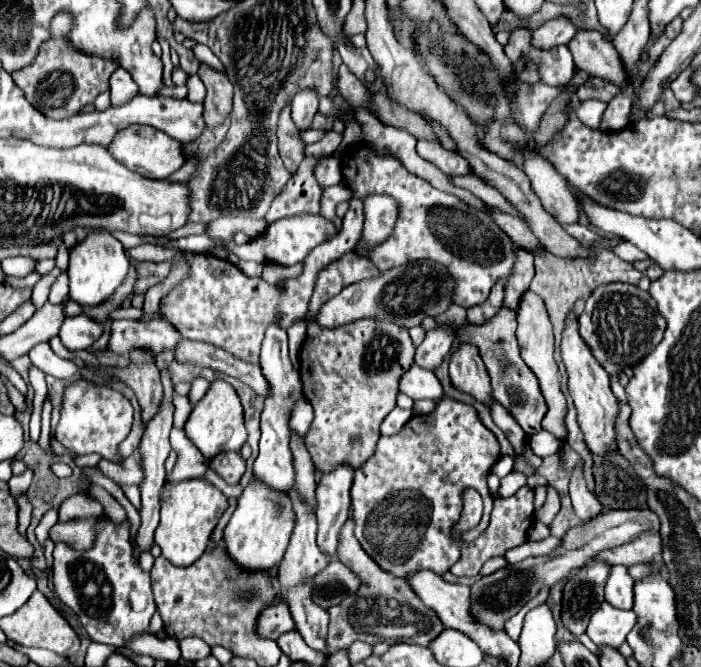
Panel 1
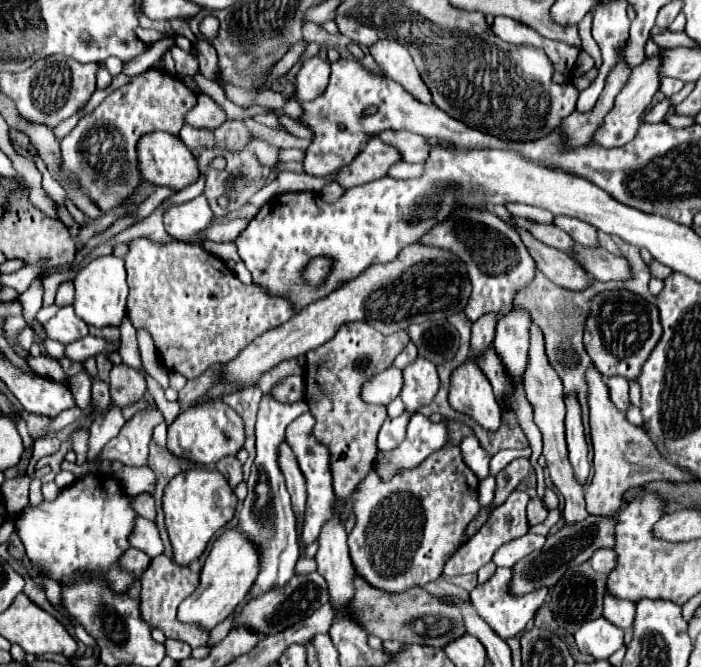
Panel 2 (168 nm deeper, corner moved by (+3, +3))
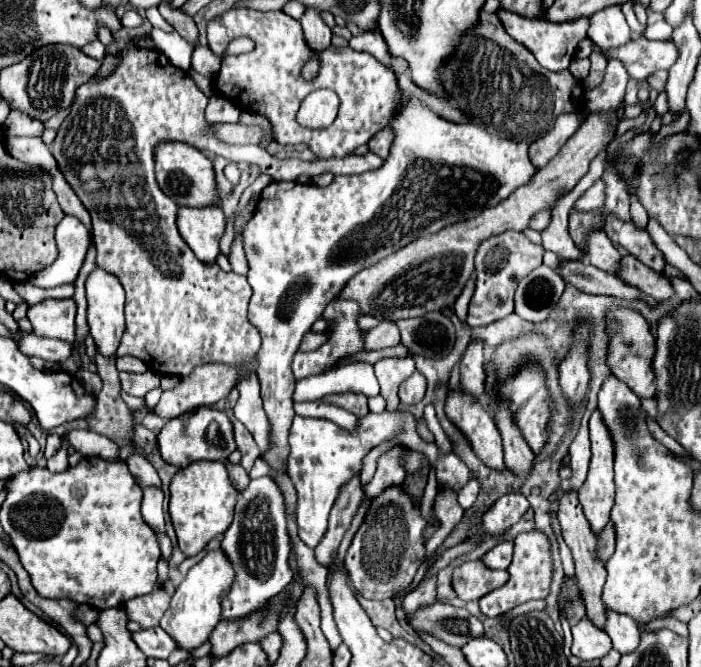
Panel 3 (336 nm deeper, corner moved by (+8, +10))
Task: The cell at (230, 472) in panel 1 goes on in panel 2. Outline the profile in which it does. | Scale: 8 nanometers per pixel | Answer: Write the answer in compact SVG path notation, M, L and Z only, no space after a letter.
M223 457L221 461L217 461L215 469L227 479L227 483L231 487L237 487L243 479L243 473L241 473L241 463L237 457Z

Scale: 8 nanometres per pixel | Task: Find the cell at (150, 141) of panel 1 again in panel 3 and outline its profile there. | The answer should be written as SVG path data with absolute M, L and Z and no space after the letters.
M164 142L156 150L156 180L178 206L186 208L210 208L220 206L220 194L216 188L216 176L212 162L194 146L182 142Z

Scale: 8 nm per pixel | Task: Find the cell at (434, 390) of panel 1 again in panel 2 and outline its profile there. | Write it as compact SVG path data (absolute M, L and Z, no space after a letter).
M391 367L391 369L385 369L379 375L375 375L369 383L365 383L363 399L367 403L387 405L399 397L401 389L403 389L403 373L401 373L401 369Z

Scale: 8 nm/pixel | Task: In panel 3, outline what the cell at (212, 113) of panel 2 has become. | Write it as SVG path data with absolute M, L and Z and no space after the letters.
M214 94L208 102L206 108L206 120L210 124L228 124L228 122L238 122L240 116L240 108L236 108L236 104L232 104L230 100L224 100L222 96Z

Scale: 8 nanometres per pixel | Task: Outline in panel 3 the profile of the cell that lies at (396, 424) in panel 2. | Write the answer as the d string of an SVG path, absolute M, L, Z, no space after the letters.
M398 410L398 412L366 414L366 416L358 418L358 428L354 432L348 432L330 420L294 416L294 422L290 428L288 476L298 492L298 504L296 504L298 536L306 546L316 548L318 542L324 538L326 528L328 528L328 516L340 494L340 488L344 484L348 484L348 480L352 476L358 476L362 472L362 458L386 438L394 438L412 450L424 452L436 470L440 488L450 488L450 490L458 492L470 480L468 466L456 454L452 454L452 452L444 454L444 452L440 452L436 442L424 442L418 436L416 420L410 412Z

